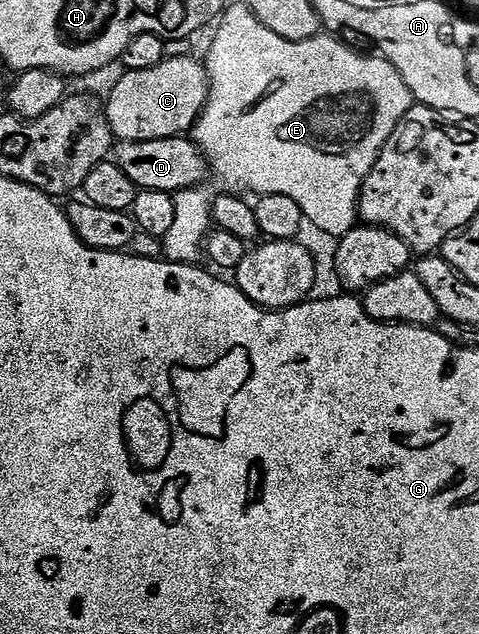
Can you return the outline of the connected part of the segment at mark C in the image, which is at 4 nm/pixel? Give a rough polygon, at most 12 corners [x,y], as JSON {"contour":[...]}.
{"contour":[[166,56],[125,71],[104,102],[117,141],[188,134],[205,66]]}

